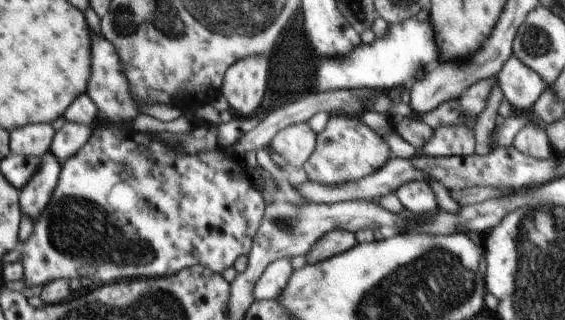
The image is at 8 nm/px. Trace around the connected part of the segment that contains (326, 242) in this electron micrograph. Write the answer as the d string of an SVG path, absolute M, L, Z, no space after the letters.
M341 229L332 230L315 242L315 246L306 254L307 263L317 264L323 262L323 260L327 260L331 256L353 248L357 243L355 233Z

